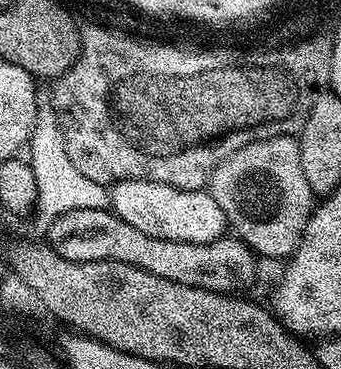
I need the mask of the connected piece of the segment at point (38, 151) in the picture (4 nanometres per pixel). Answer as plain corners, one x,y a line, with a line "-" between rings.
40,111
37,115
31,132
30,149
29,164
37,185
34,212
39,213
41,226
47,227
66,213
81,211
82,208
108,208
108,190
104,186
93,183
93,179
85,179
85,175
81,175
81,171
77,171
77,167
73,167
73,162
69,159
69,151
65,151
61,123
57,123
55,113

